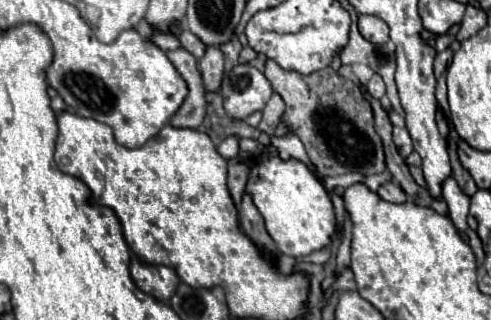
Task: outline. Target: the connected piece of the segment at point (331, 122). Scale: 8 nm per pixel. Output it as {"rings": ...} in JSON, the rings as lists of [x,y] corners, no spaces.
{"rings":[[[266,60],[264,76],[270,80],[272,90],[282,96],[286,110],[276,126],[276,136],[294,134],[302,140],[310,160],[322,176],[338,176],[348,172],[380,174],[386,170],[382,140],[374,130],[374,116],[362,90],[348,78],[342,78],[332,66],[312,72],[308,76],[284,70],[274,60]]]}

